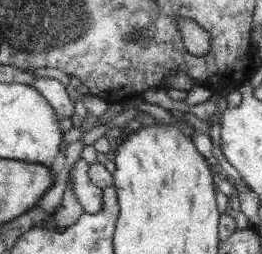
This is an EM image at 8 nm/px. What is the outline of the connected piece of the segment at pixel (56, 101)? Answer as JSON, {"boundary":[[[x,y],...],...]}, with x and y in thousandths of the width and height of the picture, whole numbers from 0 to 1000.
{"boundary":[[[134,307],[115,335],[195,413],[225,472],[286,453],[286,413],[263,386],[252,343],[218,311]]]}

